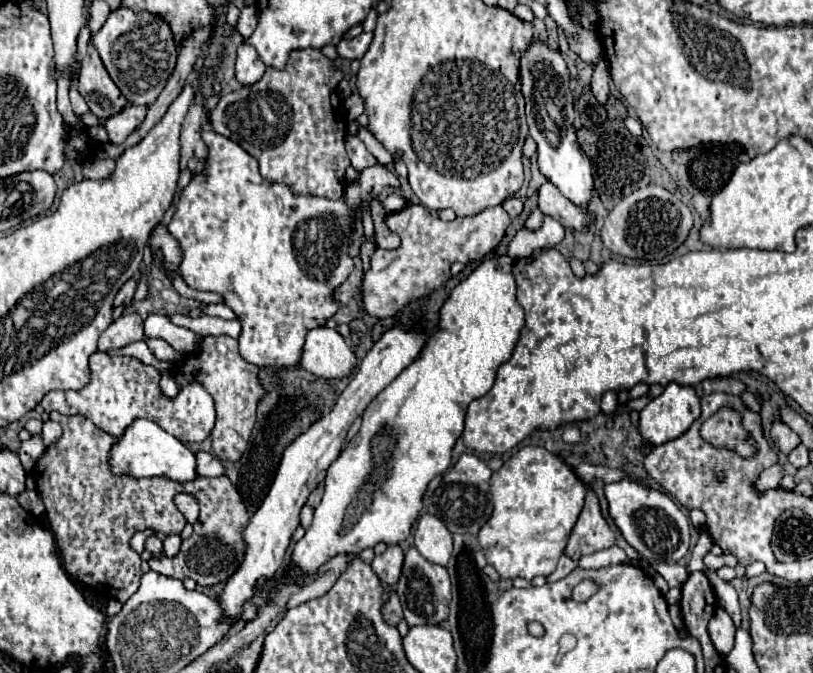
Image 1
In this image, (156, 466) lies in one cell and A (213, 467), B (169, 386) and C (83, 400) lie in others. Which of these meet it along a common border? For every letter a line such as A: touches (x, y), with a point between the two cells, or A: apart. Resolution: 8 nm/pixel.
A: touches (196, 464)
B: apart
C: touches (157, 425)

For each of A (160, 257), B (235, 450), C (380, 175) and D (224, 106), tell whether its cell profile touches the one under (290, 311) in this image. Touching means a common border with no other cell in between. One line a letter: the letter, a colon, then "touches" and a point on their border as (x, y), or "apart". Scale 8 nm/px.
A: touches (179, 245)
B: touches (243, 357)
C: touches (349, 204)
D: touches (258, 164)

